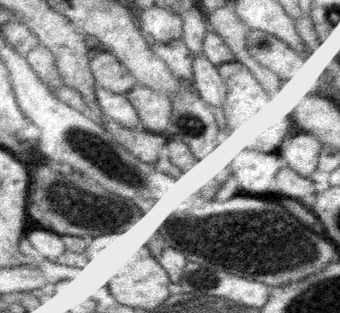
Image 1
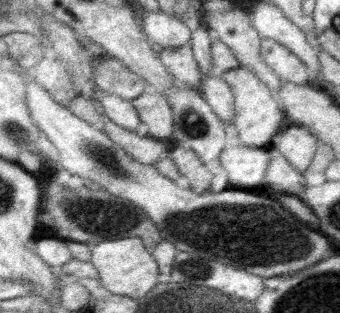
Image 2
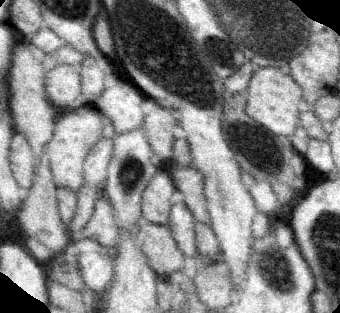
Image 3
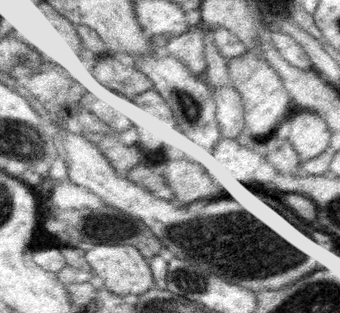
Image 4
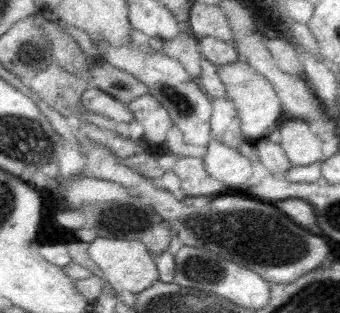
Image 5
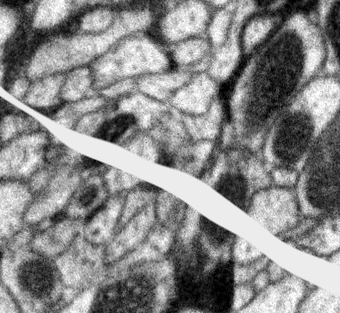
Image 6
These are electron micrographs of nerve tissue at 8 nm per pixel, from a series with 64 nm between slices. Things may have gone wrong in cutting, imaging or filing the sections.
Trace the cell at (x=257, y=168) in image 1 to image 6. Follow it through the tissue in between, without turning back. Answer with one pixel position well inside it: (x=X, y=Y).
(x=193, y=99)

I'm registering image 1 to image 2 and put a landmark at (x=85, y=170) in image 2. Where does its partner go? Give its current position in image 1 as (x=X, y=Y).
(x=79, y=163)

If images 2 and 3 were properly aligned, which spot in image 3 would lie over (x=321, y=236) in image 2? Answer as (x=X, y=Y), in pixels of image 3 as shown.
(x=102, y=0)

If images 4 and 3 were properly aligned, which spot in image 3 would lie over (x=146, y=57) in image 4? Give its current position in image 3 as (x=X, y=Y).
(x=130, y=249)

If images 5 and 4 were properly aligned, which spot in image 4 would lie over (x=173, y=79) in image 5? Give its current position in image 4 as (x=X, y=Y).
(x=177, y=75)

